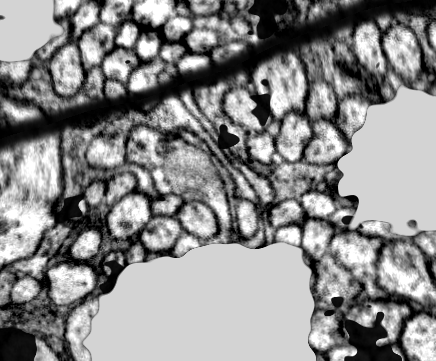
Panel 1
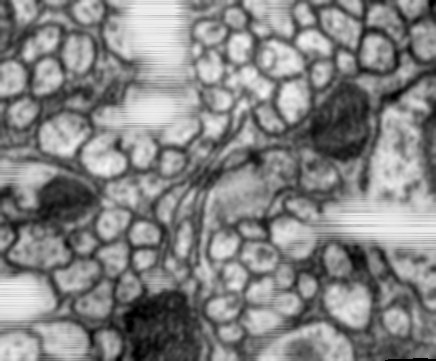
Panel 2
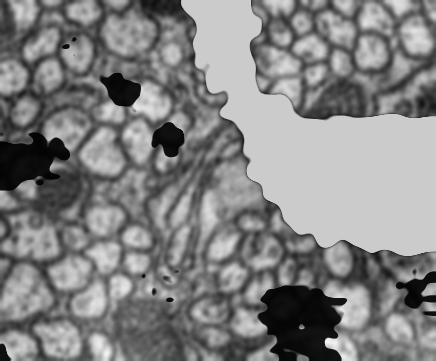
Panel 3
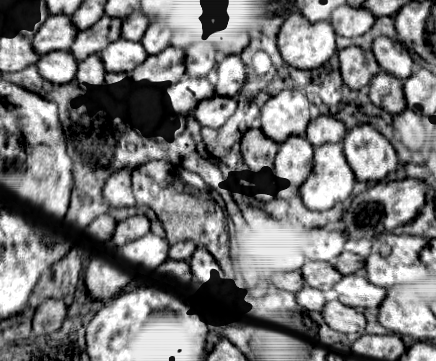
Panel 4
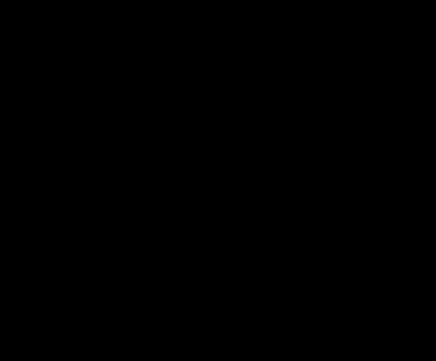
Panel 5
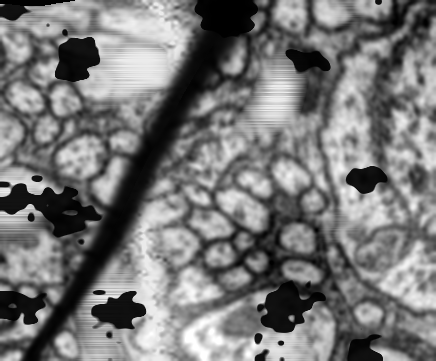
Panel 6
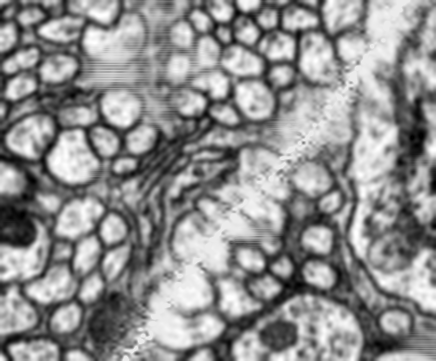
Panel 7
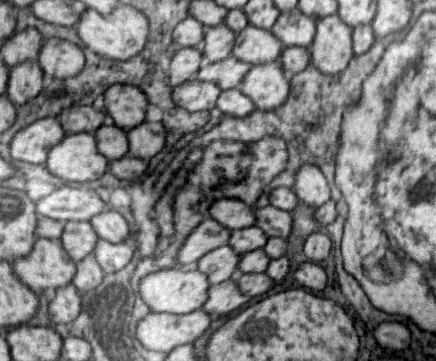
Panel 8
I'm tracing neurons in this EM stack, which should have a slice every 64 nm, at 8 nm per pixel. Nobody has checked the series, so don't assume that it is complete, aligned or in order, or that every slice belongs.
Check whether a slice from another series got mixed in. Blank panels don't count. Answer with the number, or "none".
none

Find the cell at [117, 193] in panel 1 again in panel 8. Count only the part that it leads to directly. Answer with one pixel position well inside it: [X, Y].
[285, 199]

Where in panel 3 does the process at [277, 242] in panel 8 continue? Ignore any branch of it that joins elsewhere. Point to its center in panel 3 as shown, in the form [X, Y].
[287, 272]

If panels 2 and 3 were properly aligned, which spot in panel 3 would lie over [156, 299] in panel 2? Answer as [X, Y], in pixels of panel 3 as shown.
[151, 302]

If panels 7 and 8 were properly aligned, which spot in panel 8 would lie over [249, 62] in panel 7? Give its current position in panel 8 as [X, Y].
[269, 46]

